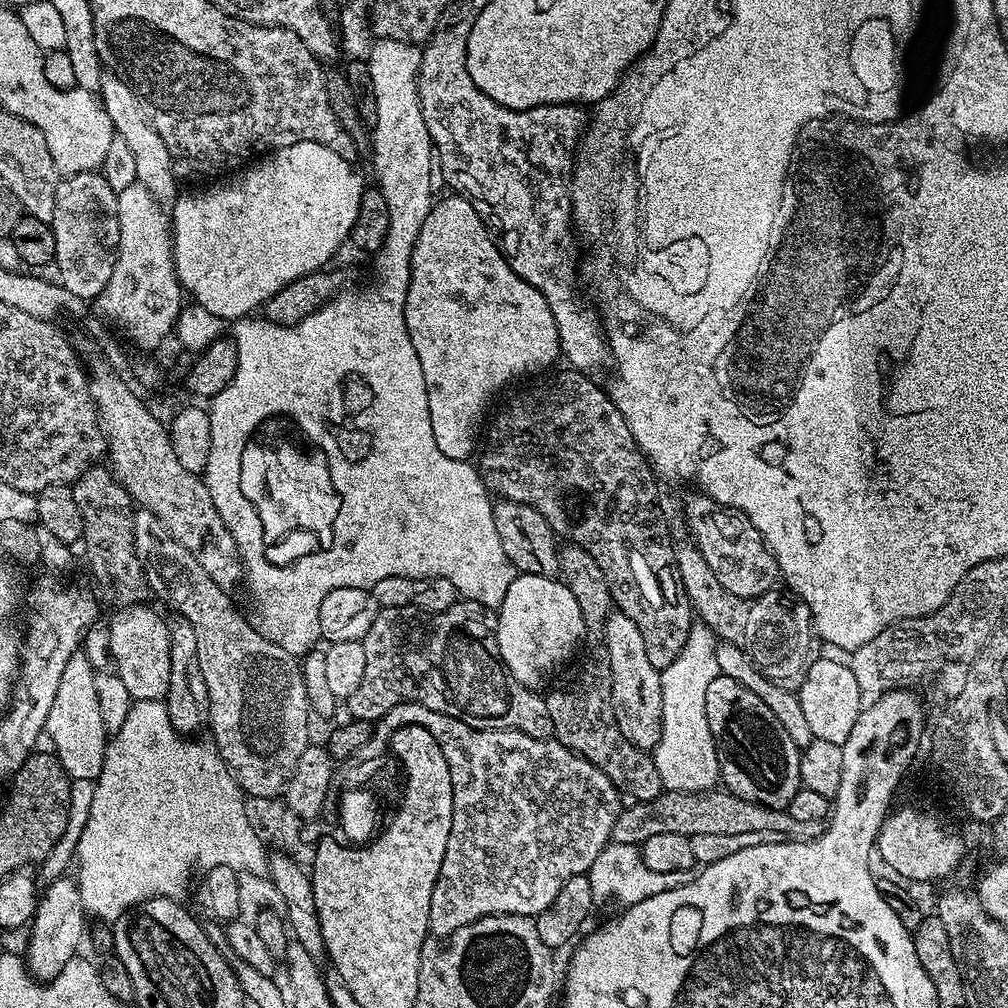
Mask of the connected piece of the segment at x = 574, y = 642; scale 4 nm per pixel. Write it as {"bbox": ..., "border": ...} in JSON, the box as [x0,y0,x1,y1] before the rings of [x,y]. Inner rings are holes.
{"bbox":[494,575,586,690],"border":[[[513,575],[510,590],[506,590],[506,598],[502,598],[495,613],[494,623],[502,662],[522,686],[533,690],[543,689],[556,668],[573,659],[572,651],[586,635],[582,610],[578,610],[574,594],[570,594],[559,579],[550,576]]]}

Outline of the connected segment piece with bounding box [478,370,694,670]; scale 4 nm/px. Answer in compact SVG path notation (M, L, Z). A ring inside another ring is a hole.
M567 370L568 372L556 372L553 376L548 376L545 380L540 380L537 384L532 384L529 388L524 388L521 392L516 392L500 409L496 412L496 417L492 420L492 425L488 428L488 441L484 444L484 453L480 456L478 471L480 477L484 479L484 487L488 489L493 497L501 500L513 500L519 504L530 506L546 518L546 522L552 527L553 533L557 537L563 538L569 544L582 546L594 562L598 562L598 567L602 574L606 574L606 582L610 586L613 605L619 611L626 614L638 626L642 634L642 642L646 642L646 655L650 658L650 663L661 670L668 668L682 654L682 646L688 644L688 635L694 627L694 613L692 606L688 602L688 595L680 585L676 574L676 548L672 544L672 536L668 533L668 520L664 517L664 512L660 509L660 492L656 489L657 473L651 464L648 463L647 456L640 451L636 444L634 434L630 434L630 426L626 418L618 410L616 401L612 399L607 391L604 392L592 381L591 375Z

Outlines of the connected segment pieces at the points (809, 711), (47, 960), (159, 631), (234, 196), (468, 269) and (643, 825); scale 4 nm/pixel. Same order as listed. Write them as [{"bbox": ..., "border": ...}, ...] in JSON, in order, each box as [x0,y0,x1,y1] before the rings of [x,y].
[{"bbox":[798,658,862,746],"border":[[[827,658],[816,660],[798,689],[798,695],[813,737],[843,746],[846,738],[850,738],[850,730],[854,730],[854,722],[858,722],[862,711],[862,693],[851,667],[845,661],[843,664],[840,660]]]},{"bbox":[26,878,86,982],"border":[[[61,878],[49,883],[44,889],[37,899],[36,912],[30,921],[32,933],[28,936],[28,952],[26,951],[28,971],[40,982],[54,979],[66,966],[66,962],[78,955],[81,951],[80,943],[84,940],[84,920],[86,921],[82,894],[75,879]]]},{"bbox":[108,602,170,701],"border":[[[136,602],[124,606],[112,620],[108,628],[108,648],[112,651],[112,660],[116,663],[114,672],[122,680],[133,701],[163,701],[170,686],[170,624],[163,620],[152,608],[143,608]]]},{"bbox":[170,140,366,322],"border":[[[309,140],[294,142],[294,146],[278,148],[275,152],[265,154],[255,162],[233,171],[227,178],[213,183],[216,185],[206,189],[205,192],[188,192],[185,196],[184,193],[177,195],[171,205],[173,208],[172,212],[170,211],[170,233],[176,277],[180,281],[183,291],[189,297],[192,295],[191,299],[209,311],[213,318],[220,319],[221,316],[222,319],[228,320],[227,322],[234,322],[239,318],[255,313],[252,312],[255,308],[257,311],[274,294],[278,294],[278,290],[282,290],[290,282],[294,282],[311,272],[321,271],[327,265],[324,263],[351,237],[352,227],[358,218],[358,206],[362,194],[366,190],[366,183],[364,184],[363,178],[352,167],[354,167],[353,161],[343,160],[341,156],[334,154],[334,150],[330,150],[318,142],[310,142]]]},{"bbox":[406,194,561,460],"border":[[[448,194],[433,203],[430,214],[426,214],[426,222],[422,222],[422,230],[418,234],[418,242],[414,242],[412,251],[412,269],[410,270],[410,286],[406,294],[406,330],[410,334],[410,342],[414,342],[414,350],[418,354],[418,362],[422,362],[422,378],[426,378],[426,402],[430,406],[430,426],[434,430],[434,442],[438,442],[438,450],[446,454],[446,458],[468,460],[472,447],[476,444],[476,423],[484,416],[488,403],[496,396],[499,388],[504,388],[515,376],[524,376],[527,372],[536,372],[539,368],[548,368],[557,359],[561,359],[558,326],[554,322],[554,314],[550,314],[550,306],[546,306],[546,298],[530,286],[508,265],[508,260],[500,250],[487,224],[474,210],[474,206],[463,194]]]},{"bbox":[611,790,821,846],"border":[[[664,790],[650,802],[638,802],[621,807],[614,822],[611,843],[628,843],[637,846],[654,834],[762,834],[766,838],[810,840],[821,835],[821,825],[814,822],[797,822],[787,810],[767,808],[735,796],[727,790]]]}]

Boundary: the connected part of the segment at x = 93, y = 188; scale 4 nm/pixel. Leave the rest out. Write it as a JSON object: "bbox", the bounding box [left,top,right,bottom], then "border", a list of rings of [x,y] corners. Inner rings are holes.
{"bbox":[51,170,122,302],"border":[[[76,170],[56,181],[54,218],[51,223],[56,243],[54,268],[60,271],[60,287],[77,301],[92,302],[102,294],[110,281],[116,248],[122,235],[118,222],[119,209],[120,197],[110,188],[100,170]]]}

